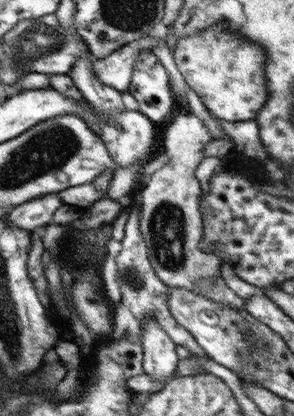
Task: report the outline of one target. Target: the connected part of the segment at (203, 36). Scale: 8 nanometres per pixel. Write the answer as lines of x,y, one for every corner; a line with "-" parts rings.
221,21
181,37
172,55
189,88
200,96
202,103
215,117
227,122
253,121
267,102
267,54
251,40
245,40
243,44
243,36
229,32
225,24

